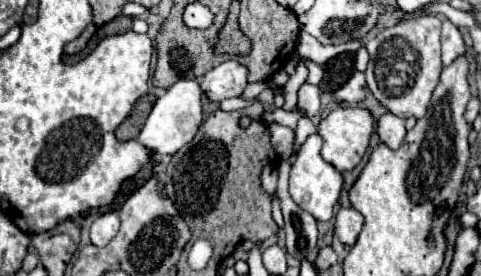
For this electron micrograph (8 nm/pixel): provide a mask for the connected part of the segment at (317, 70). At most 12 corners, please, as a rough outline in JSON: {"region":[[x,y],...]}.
{"region":[[305,61],[309,69],[307,81],[317,85],[323,79],[323,67]]}

